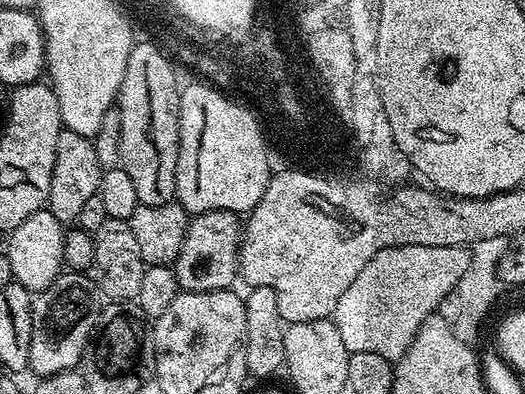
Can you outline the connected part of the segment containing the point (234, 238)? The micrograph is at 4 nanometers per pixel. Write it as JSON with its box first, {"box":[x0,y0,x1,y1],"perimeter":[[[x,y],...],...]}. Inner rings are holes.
{"box":[174,210,242,292],"perimeter":[[[211,210],[197,214],[189,221],[186,240],[174,263],[176,282],[181,291],[210,292],[226,290],[238,278],[238,243],[242,237],[241,215],[232,214],[229,210]]]}

